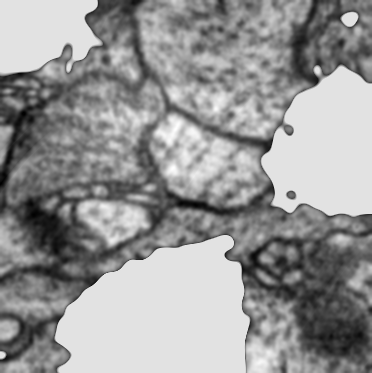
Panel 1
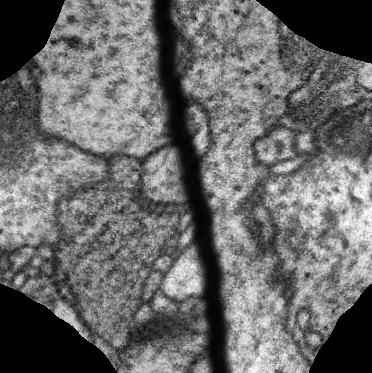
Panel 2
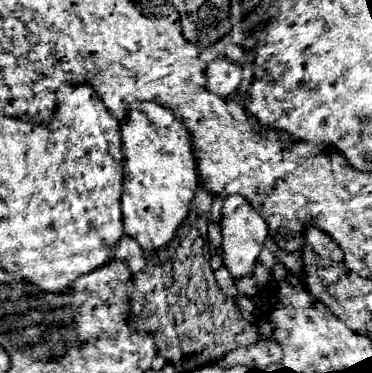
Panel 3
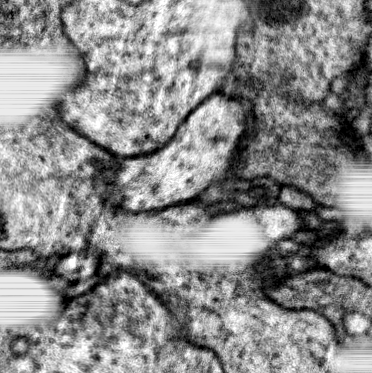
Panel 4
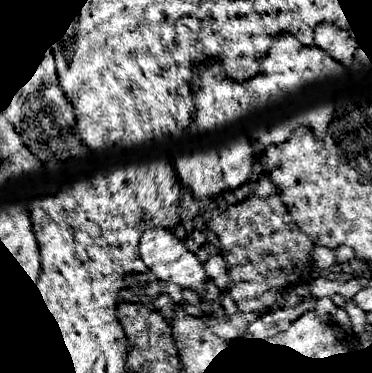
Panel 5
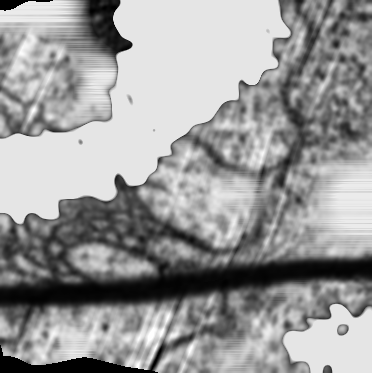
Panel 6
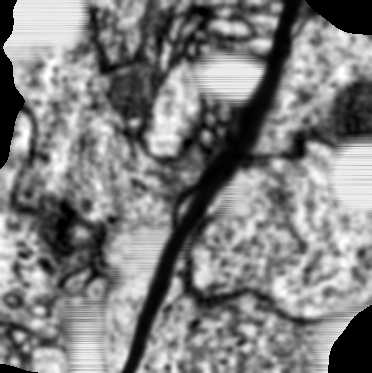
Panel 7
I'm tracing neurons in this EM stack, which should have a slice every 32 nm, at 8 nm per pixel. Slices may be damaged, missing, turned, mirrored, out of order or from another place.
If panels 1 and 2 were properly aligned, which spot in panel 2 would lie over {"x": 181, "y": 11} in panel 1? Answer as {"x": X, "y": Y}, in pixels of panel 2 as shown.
{"x": 67, "y": 83}

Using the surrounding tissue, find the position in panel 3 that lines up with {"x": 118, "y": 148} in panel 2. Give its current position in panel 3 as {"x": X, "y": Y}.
{"x": 100, "y": 246}

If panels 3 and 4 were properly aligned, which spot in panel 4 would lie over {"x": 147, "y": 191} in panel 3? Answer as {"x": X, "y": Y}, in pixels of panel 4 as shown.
{"x": 191, "y": 147}

